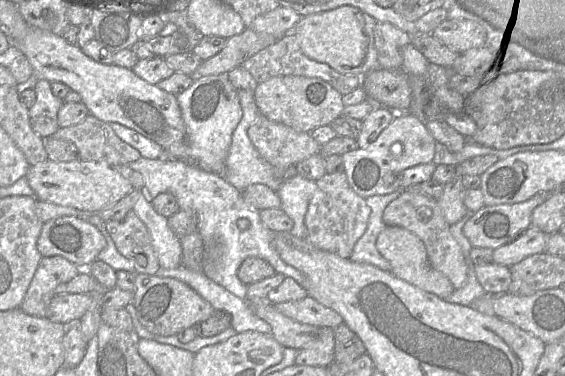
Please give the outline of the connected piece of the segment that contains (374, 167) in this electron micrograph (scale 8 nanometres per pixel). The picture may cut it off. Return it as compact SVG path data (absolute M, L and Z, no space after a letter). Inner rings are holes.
M390 110L393 116L390 124L381 131L375 141L366 147L341 155L344 173L349 186L362 198L373 195L386 195L399 189L401 173L410 167L431 163L435 154L436 140L427 130L425 123L416 116L400 110ZM391 172L394 181L386 184L384 176Z

